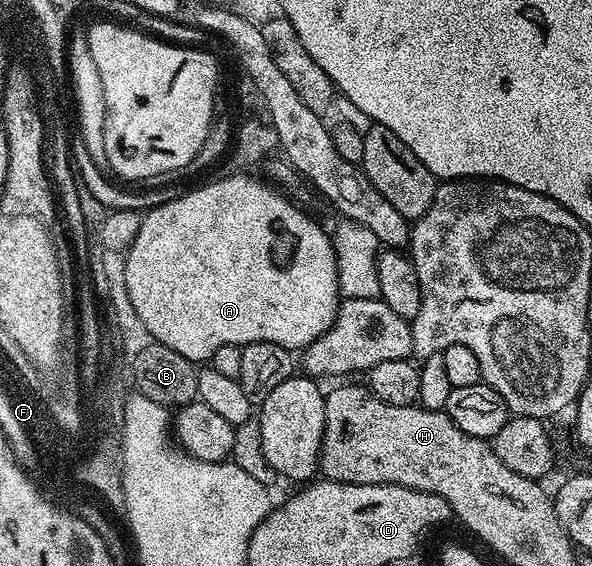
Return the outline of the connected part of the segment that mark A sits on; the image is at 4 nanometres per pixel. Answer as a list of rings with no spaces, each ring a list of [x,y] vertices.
[[[250,174],[215,179],[211,184],[202,184],[191,192],[183,191],[174,201],[151,208],[142,216],[139,233],[136,234],[130,248],[125,251],[124,275],[127,278],[128,298],[131,299],[132,309],[136,310],[136,314],[157,343],[168,346],[176,350],[176,354],[184,354],[184,358],[195,362],[209,361],[210,356],[216,354],[216,350],[220,350],[220,346],[225,344],[241,346],[252,342],[272,342],[276,346],[284,346],[291,350],[306,349],[332,327],[340,303],[337,258],[334,256],[331,237],[326,237],[325,230],[308,213],[301,212],[290,201],[293,199],[289,195],[275,190],[269,183],[261,184],[260,181],[253,180]]]

